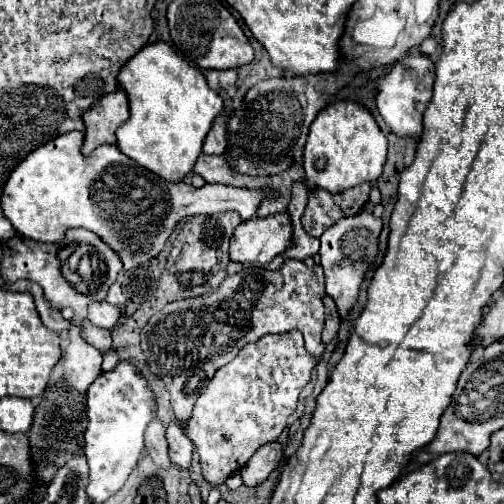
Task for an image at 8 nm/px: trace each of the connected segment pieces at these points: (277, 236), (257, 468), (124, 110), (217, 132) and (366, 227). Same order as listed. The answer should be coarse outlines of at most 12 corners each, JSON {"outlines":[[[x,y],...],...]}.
{"outlines":[[[288,212],[242,222],[230,260],[268,264],[292,246]],[[278,442],[264,444],[240,476],[246,486],[262,484],[282,458]],[[122,90],[98,100],[82,120],[90,154],[116,142],[116,128],[128,120]],[[214,122],[204,154],[226,150],[226,126]],[[380,218],[338,220],[320,236],[326,294],[340,316],[378,256]]]}

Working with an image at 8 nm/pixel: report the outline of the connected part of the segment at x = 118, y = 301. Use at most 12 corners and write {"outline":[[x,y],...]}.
{"outline":[[118,282],[110,286],[106,302],[124,306],[126,298]]}

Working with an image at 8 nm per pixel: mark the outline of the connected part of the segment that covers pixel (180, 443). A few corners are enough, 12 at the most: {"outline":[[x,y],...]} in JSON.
{"outline":[[180,424],[166,428],[170,460],[190,468],[194,444]]}

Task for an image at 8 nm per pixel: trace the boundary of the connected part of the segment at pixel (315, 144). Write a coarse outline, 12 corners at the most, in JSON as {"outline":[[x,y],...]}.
{"outline":[[354,100],[318,112],[306,180],[334,194],[382,174],[386,136]]}

